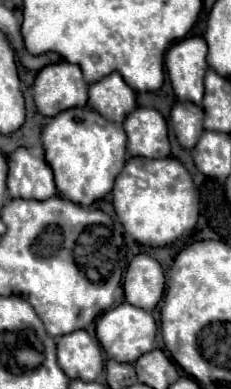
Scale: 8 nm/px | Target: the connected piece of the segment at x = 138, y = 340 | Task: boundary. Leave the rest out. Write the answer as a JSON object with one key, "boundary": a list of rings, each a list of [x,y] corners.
{"boundary":[[[122,302],[120,306],[104,312],[98,322],[96,322],[96,336],[100,346],[106,350],[108,358],[114,358],[118,362],[136,362],[138,356],[150,352],[154,348],[154,338],[156,338],[156,322],[154,318],[142,310],[134,308],[128,302]]]}

